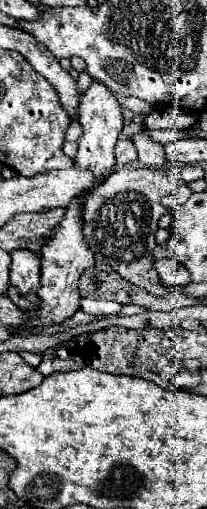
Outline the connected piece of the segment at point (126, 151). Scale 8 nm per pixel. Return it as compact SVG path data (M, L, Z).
M119 138L117 146L115 146L115 158L117 158L117 164L131 164L137 160L137 148L131 140L127 138Z

